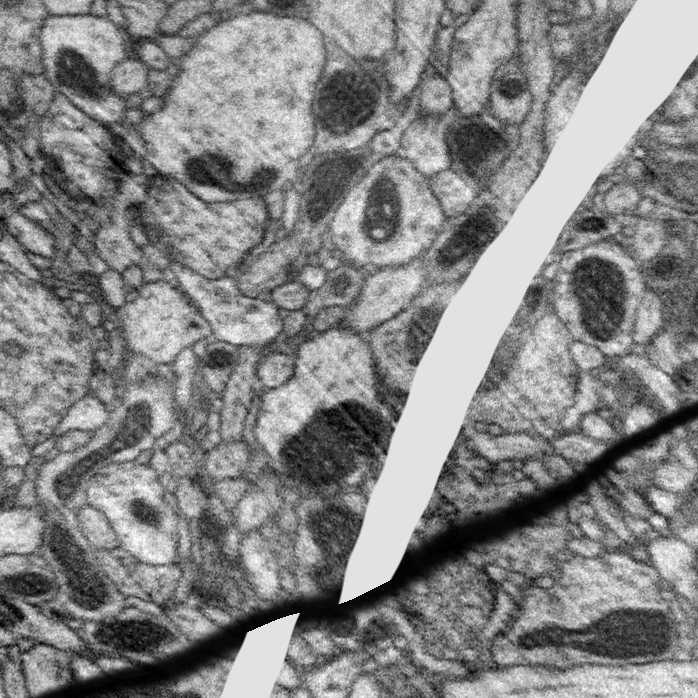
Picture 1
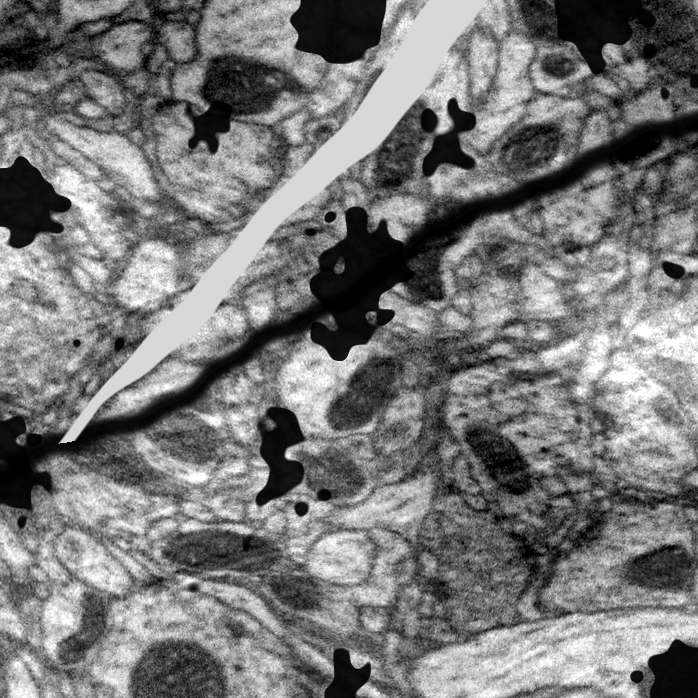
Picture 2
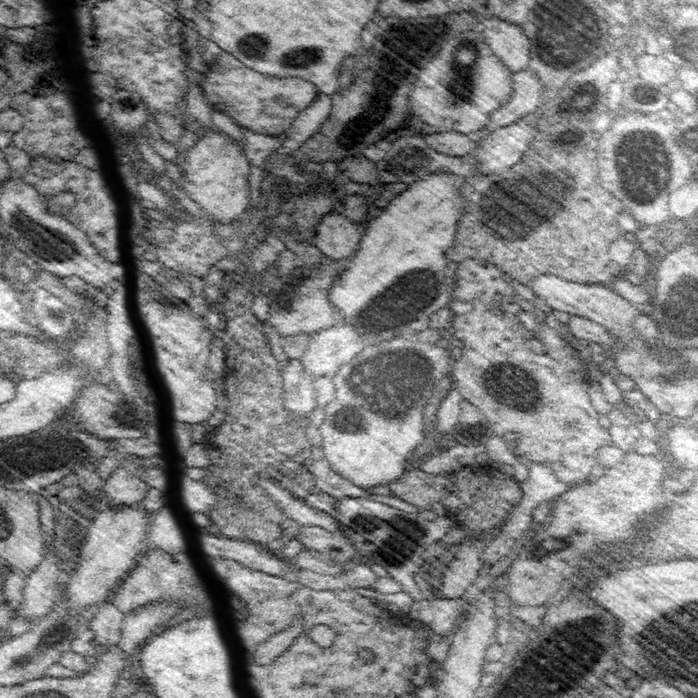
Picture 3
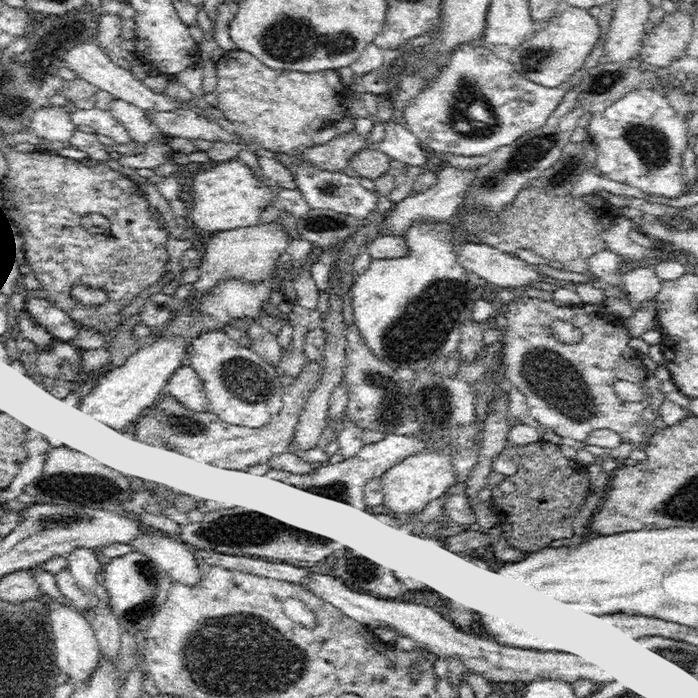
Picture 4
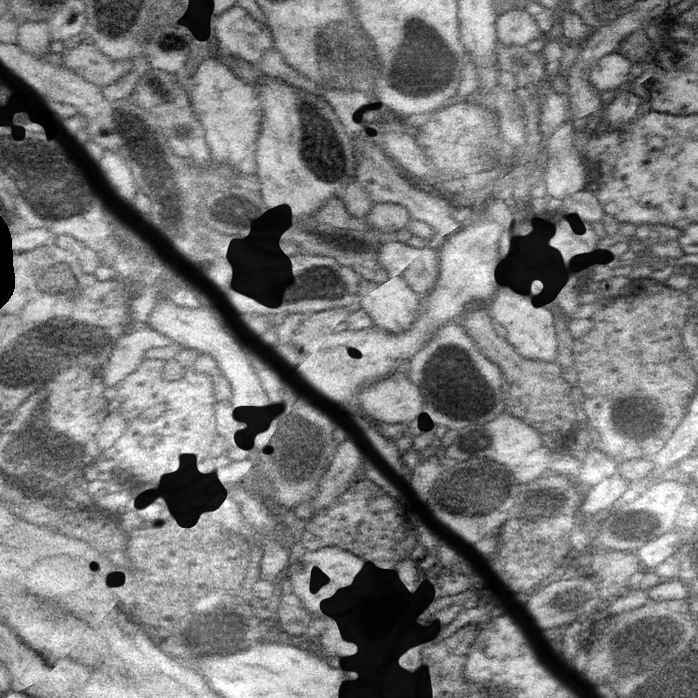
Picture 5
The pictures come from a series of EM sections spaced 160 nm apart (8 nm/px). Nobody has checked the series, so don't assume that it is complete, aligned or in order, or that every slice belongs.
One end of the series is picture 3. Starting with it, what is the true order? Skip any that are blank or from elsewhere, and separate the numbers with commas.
3, 1, 4, 2, 5

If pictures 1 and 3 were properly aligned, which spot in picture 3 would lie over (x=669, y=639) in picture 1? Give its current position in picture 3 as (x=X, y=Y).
(x=691, y=538)

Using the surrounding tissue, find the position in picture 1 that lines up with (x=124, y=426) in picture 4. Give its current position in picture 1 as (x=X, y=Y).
(x=30, y=550)

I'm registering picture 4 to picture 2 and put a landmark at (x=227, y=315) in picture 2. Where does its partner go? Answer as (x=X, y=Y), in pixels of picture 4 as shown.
(x=274, y=218)

